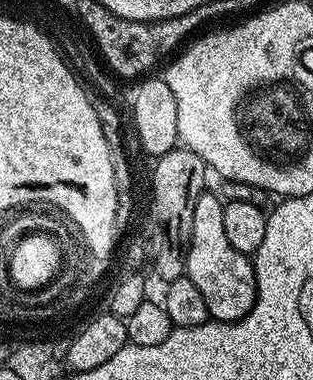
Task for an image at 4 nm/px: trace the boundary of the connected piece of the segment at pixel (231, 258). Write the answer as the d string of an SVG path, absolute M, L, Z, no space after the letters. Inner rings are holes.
M210 190L203 191L202 197L196 202L192 230L186 249L186 270L184 273L192 282L196 282L200 294L204 297L204 303L210 311L210 320L214 322L229 322L244 318L250 313L260 295L260 276L254 270L253 259L247 253L236 250L236 246L232 246L232 242L228 242L228 234L224 231L223 203L223 197L213 196Z

